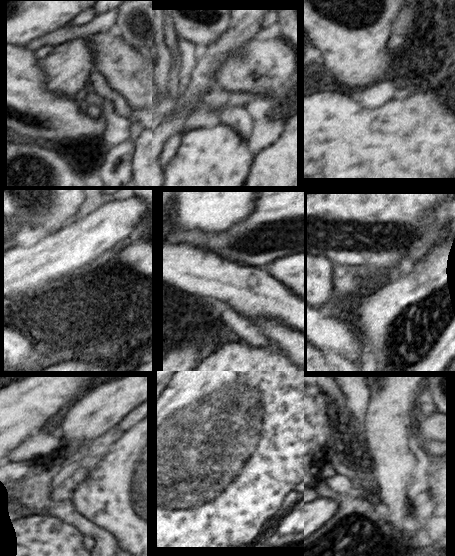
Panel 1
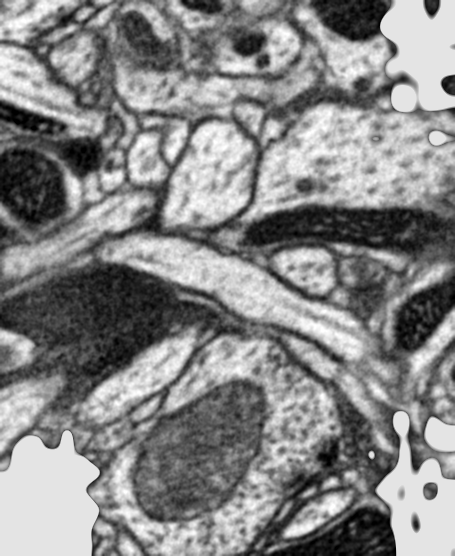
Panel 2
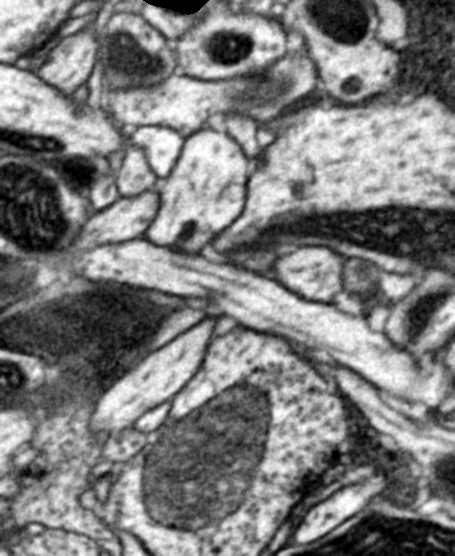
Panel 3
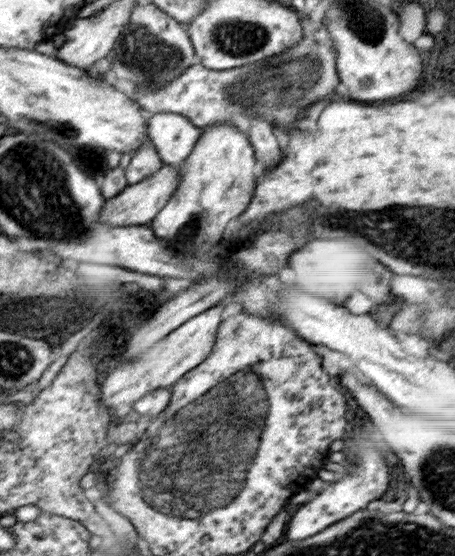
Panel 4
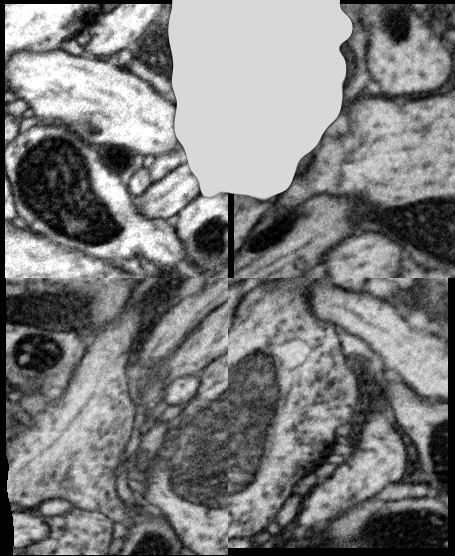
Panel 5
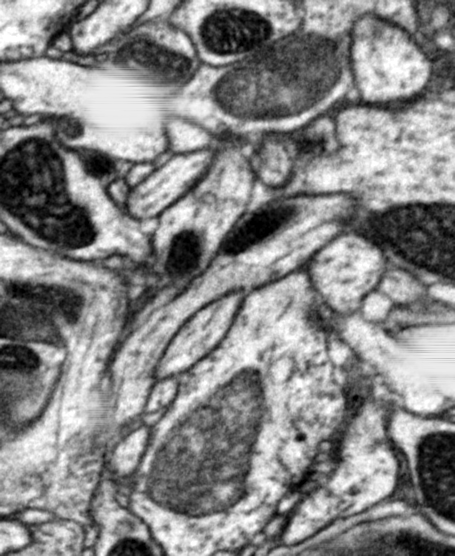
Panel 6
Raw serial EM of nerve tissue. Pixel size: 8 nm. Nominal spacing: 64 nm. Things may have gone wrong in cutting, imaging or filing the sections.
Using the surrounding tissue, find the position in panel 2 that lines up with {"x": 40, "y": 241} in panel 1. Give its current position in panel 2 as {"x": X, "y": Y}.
{"x": 37, "y": 237}

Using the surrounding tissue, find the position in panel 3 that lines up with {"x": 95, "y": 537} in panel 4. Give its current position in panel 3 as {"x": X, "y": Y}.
{"x": 104, "y": 551}

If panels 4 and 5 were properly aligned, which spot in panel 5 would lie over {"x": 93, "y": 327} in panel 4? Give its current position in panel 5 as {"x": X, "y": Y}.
{"x": 118, "y": 318}

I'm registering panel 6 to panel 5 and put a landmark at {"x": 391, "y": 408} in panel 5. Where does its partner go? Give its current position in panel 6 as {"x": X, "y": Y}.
{"x": 379, "y": 424}

